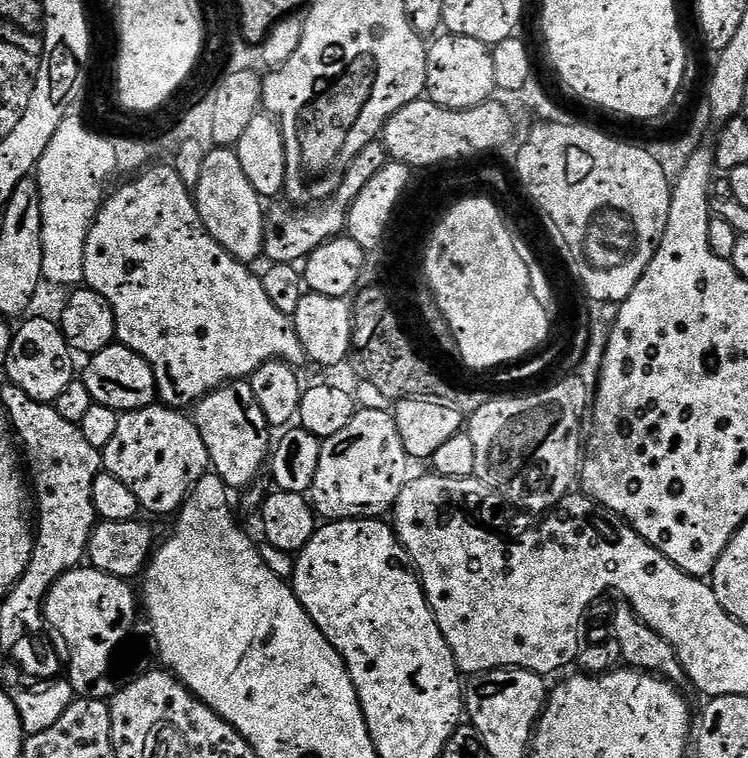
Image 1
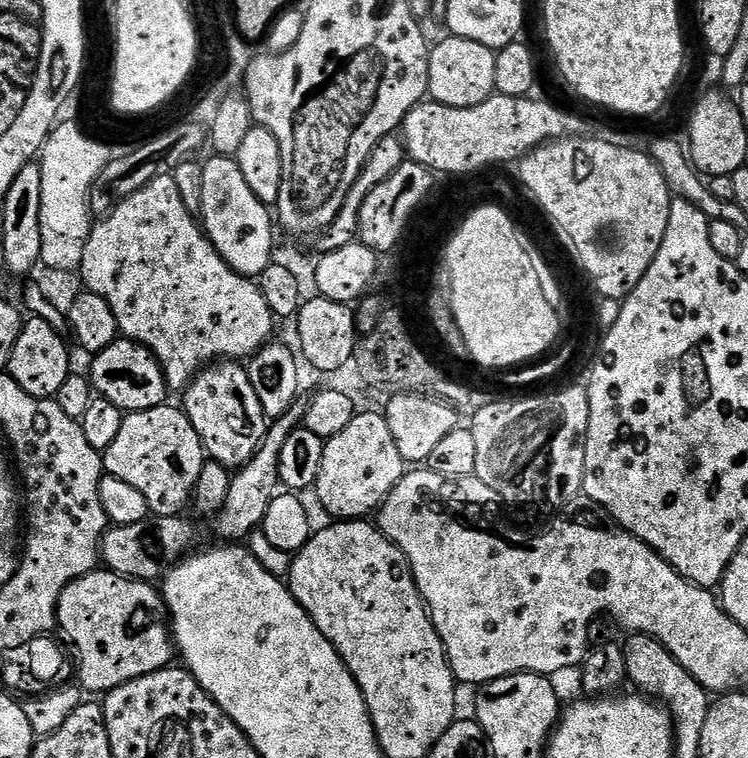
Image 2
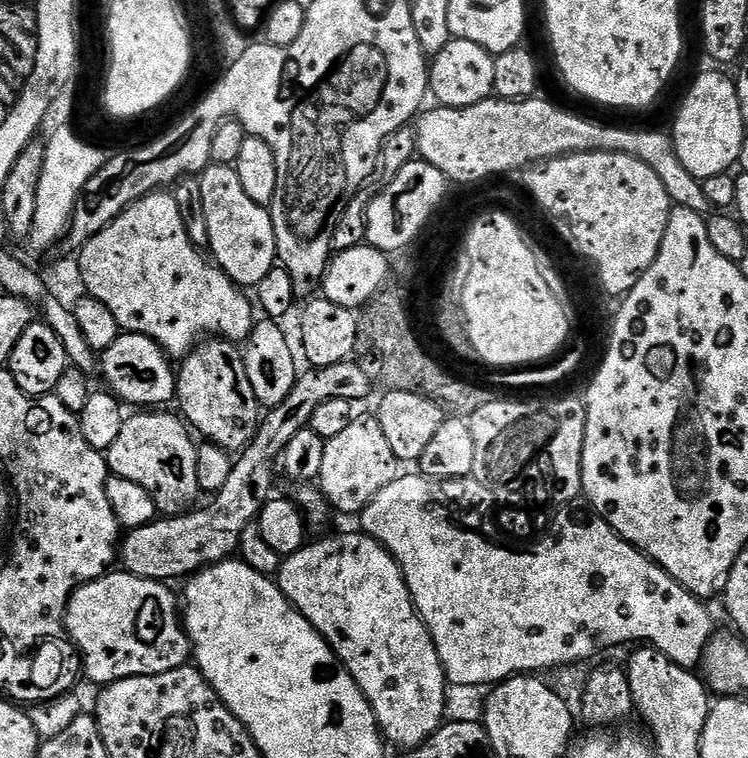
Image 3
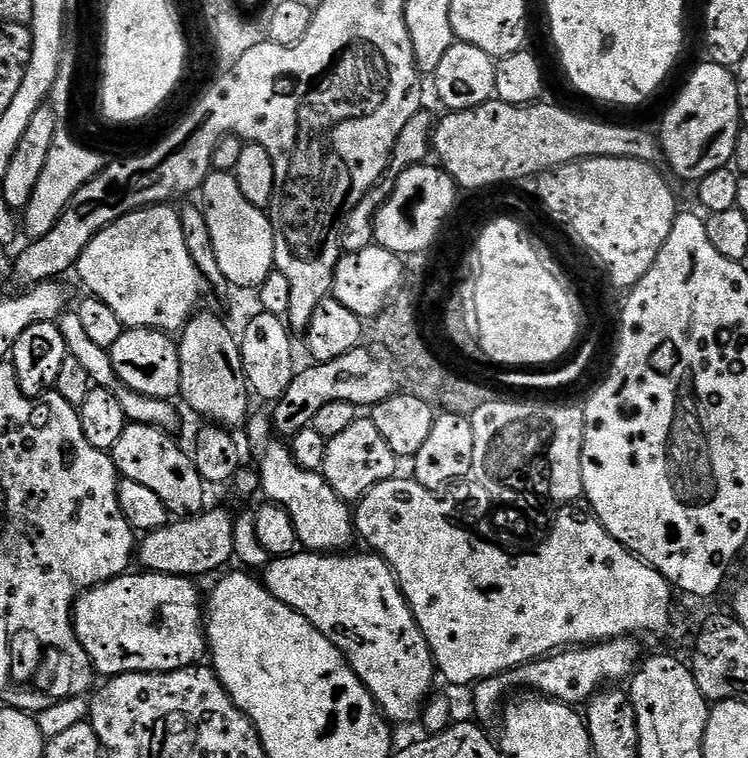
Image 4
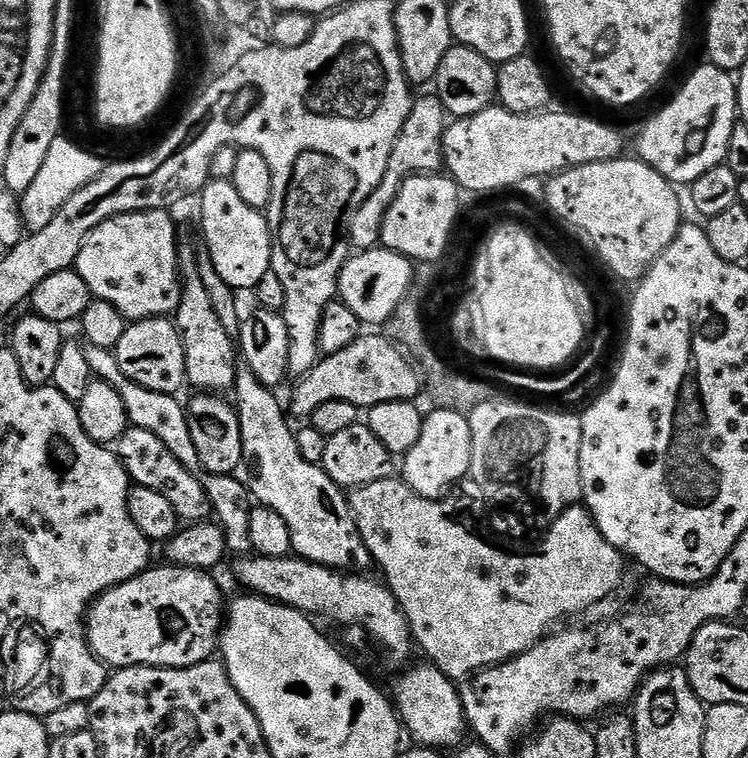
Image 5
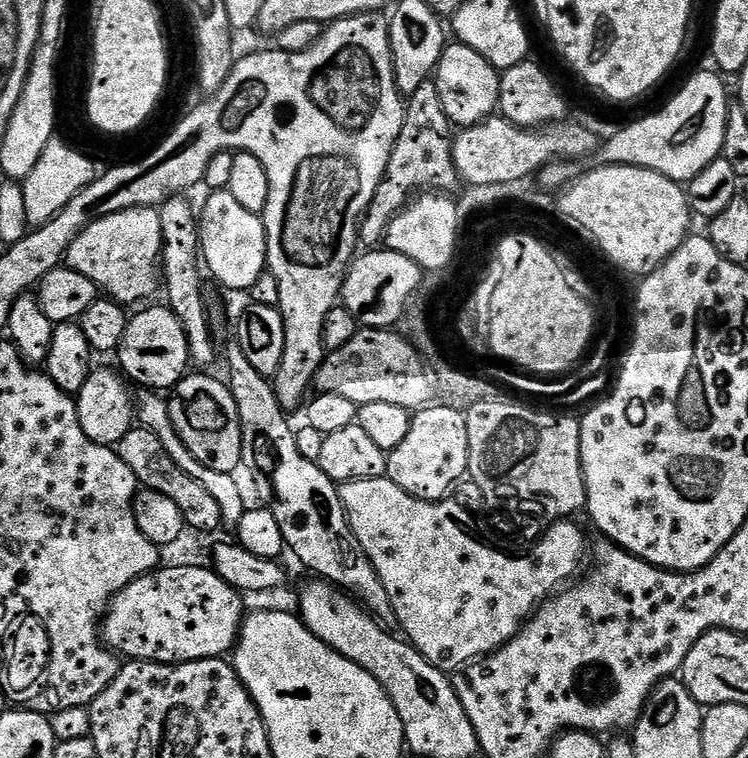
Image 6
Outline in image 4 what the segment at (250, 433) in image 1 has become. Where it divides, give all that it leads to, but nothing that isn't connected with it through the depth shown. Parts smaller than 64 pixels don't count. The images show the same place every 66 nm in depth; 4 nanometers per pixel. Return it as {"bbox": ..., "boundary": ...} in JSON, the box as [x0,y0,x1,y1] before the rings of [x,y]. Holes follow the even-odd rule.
{"bbox":[178,310,250,430],"boundary":[[[197,310],[186,322],[186,326],[178,333],[178,358],[180,359],[180,395],[181,401],[185,400],[200,416],[205,416],[205,421],[216,426],[223,426],[229,430],[236,430],[248,420],[248,396],[250,389],[248,379],[244,373],[244,363],[240,353],[240,342],[227,330],[227,322],[223,315],[215,316],[212,312]]]}

